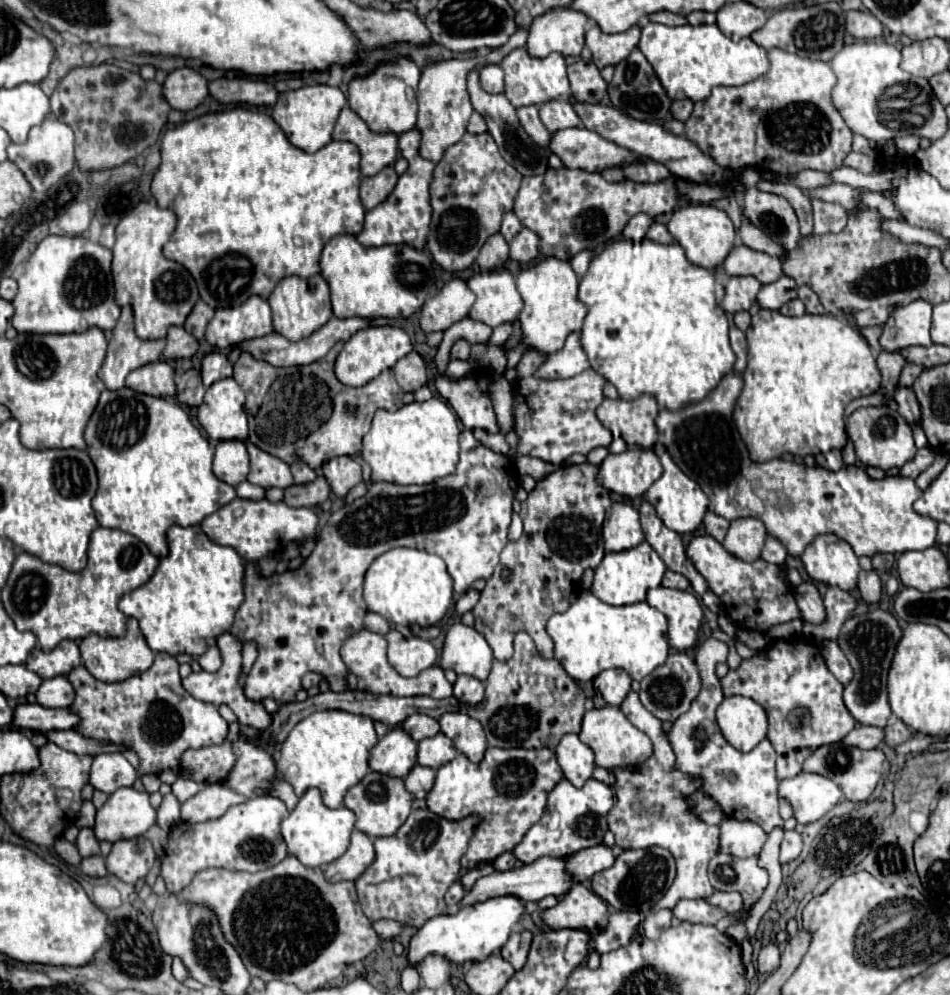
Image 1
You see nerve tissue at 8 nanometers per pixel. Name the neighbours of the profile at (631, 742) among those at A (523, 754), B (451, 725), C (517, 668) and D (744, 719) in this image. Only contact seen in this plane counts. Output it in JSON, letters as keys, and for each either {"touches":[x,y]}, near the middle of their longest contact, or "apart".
{"A":"apart","B":"apart","C":{"touches":[581,721]},"D":"apart"}

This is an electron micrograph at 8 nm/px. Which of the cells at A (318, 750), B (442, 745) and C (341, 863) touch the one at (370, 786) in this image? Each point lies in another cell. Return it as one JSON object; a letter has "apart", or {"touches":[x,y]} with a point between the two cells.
{"A":{"touches":[354,785]},"B":"apart","C":{"touches":[364,833]}}

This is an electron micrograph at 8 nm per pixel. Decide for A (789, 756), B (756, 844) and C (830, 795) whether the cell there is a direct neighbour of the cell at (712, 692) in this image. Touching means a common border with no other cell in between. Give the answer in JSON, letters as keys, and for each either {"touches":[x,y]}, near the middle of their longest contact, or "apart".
{"A":{"touches":[775,756]},"B":{"touches":[750,821]},"C":{"touches":[777,789]}}

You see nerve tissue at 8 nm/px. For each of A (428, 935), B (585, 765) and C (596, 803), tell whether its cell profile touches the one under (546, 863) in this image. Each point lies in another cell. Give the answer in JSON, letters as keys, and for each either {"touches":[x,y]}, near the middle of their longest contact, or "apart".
{"A":{"touches":[494,897]},"B":"apart","C":{"touches":[544,856]}}

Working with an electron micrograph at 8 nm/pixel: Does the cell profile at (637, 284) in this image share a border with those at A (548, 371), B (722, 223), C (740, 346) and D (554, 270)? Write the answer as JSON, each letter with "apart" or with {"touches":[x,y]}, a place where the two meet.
{"A":{"touches":[583,349]},"B":{"touches":[690,261]},"C":{"touches":[731,347]},"D":{"touches":[584,303]}}

